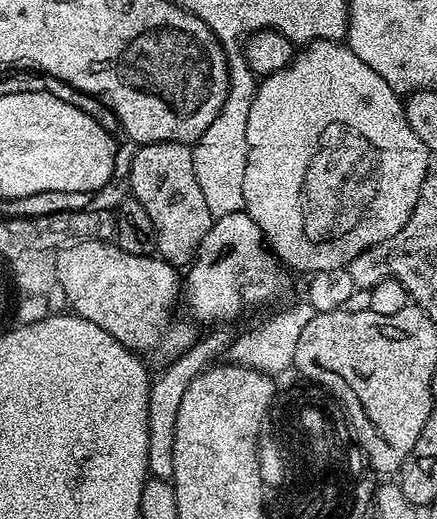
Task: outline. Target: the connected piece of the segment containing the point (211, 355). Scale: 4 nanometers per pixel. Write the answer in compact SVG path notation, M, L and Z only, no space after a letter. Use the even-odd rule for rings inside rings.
M231 327L213 328L216 329L205 340L204 337L197 339L178 358L167 361L164 373L152 380L148 395L148 470L158 479L171 481L174 474L174 422L178 420L178 406L182 402L182 394L186 394L186 386L190 386L190 382L194 382L205 368L213 367L232 345L234 332L228 329Z

